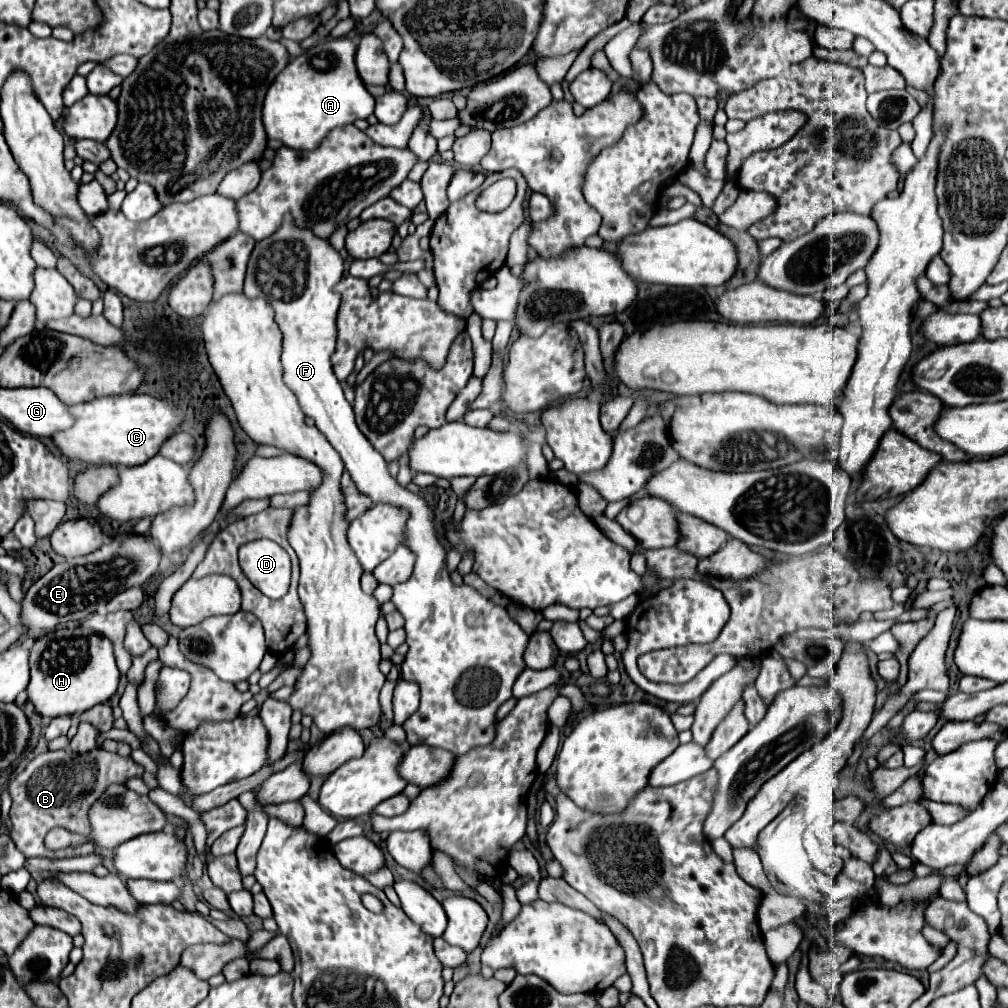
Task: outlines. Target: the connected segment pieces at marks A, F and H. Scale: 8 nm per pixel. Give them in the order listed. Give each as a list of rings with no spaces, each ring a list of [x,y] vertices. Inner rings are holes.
[[[328,38],[312,46],[306,54],[294,58],[276,76],[276,80],[268,88],[264,100],[264,112],[262,112],[262,122],[270,140],[280,140],[284,146],[294,150],[314,150],[332,128],[346,126],[352,124],[354,120],[368,118],[370,114],[374,114],[374,98],[366,90],[364,82],[356,72],[354,52],[356,52],[356,44],[350,38],[336,38],[336,40]]]
[[[286,216],[284,224],[278,232],[274,232],[268,240],[256,244],[248,272],[244,280],[244,294],[248,298],[266,298],[272,308],[276,310],[276,322],[284,334],[282,346],[282,368],[284,368],[284,382],[296,394],[300,408],[306,416],[316,422],[316,428],[326,436],[326,440],[334,446],[340,454],[346,472],[350,474],[356,488],[372,500],[372,504],[392,504],[400,510],[408,512],[408,522],[404,528],[404,546],[410,548],[416,556],[416,564],[412,576],[404,584],[392,586],[392,602],[396,610],[404,616],[406,624],[406,644],[410,646],[404,662],[402,662],[402,678],[416,682],[422,692],[420,710],[412,714],[402,728],[406,730],[408,744],[426,744],[444,748],[456,756],[468,752],[474,746],[490,744],[494,738],[494,714],[502,702],[512,696],[512,684],[518,674],[526,668],[524,664],[524,650],[528,644],[528,634],[510,618],[506,608],[494,604],[490,598],[480,596],[474,588],[466,584],[456,586],[450,580],[450,572],[446,566],[446,548],[438,538],[434,526],[434,512],[426,504],[424,498],[410,492],[408,488],[400,486],[396,478],[388,472],[384,456],[372,448],[368,438],[358,430],[354,410],[344,398],[344,390],[332,372],[332,354],[336,352],[336,314],[340,306],[340,294],[336,292],[336,284],[340,282],[344,272],[344,264],[340,254],[330,246],[328,240],[314,236],[308,230],[296,228],[292,218]]]
[[[86,626],[56,628],[36,640],[30,650],[30,684],[28,698],[40,716],[72,716],[108,702],[118,688],[120,670],[116,666],[114,646],[102,634],[90,632]]]

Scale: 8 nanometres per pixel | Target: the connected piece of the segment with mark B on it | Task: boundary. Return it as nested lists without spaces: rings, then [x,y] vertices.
[[[96,748],[86,754],[72,754],[70,750],[58,750],[58,752],[44,752],[34,756],[22,772],[18,772],[8,782],[8,792],[12,796],[12,840],[16,848],[32,858],[32,856],[46,856],[46,858],[68,858],[68,856],[84,856],[94,850],[92,844],[80,844],[74,848],[64,850],[48,850],[44,846],[44,836],[52,828],[66,828],[76,834],[88,834],[88,806],[100,798],[104,788],[112,782],[124,784],[130,776],[142,776],[144,768],[136,764],[130,756],[120,756],[116,752],[108,752],[104,748]]]

